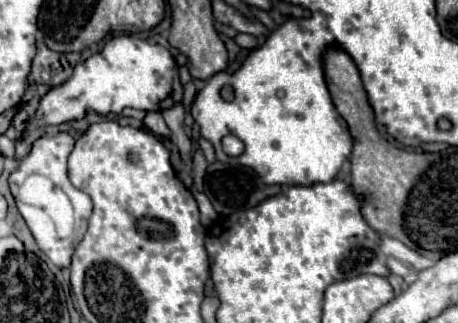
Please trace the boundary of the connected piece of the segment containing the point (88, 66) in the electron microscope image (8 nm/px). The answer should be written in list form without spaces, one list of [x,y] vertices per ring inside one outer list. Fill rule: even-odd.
[[[115,36],[105,44],[103,52],[93,54],[83,64],[77,64],[67,82],[51,88],[39,100],[35,116],[27,122],[27,126],[51,126],[67,120],[79,120],[89,108],[97,114],[121,114],[123,108],[161,112],[179,104],[181,96],[183,86],[179,82],[179,66],[167,48],[149,44],[135,36]]]

